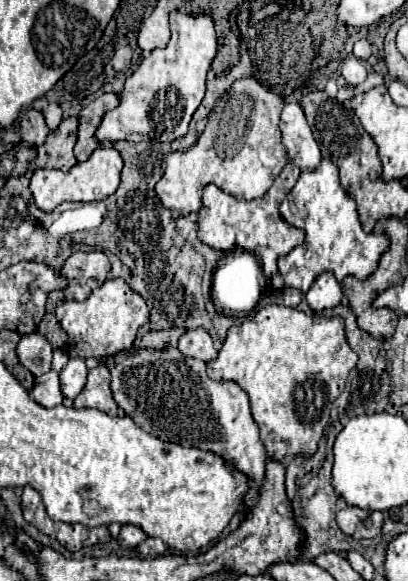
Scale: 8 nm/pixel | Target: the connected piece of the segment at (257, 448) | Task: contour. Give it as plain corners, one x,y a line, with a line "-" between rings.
178,348
170,350
136,350
132,356
122,356
110,368
112,374
112,394
116,404
146,432
162,438
164,442
176,442
188,448
200,448
206,452
214,452
224,458
232,468
248,476
248,492
246,500
254,500
260,494
266,466
266,448
258,434
258,424
250,414
248,394
234,382
214,382
206,376
206,364
196,358
184,356

